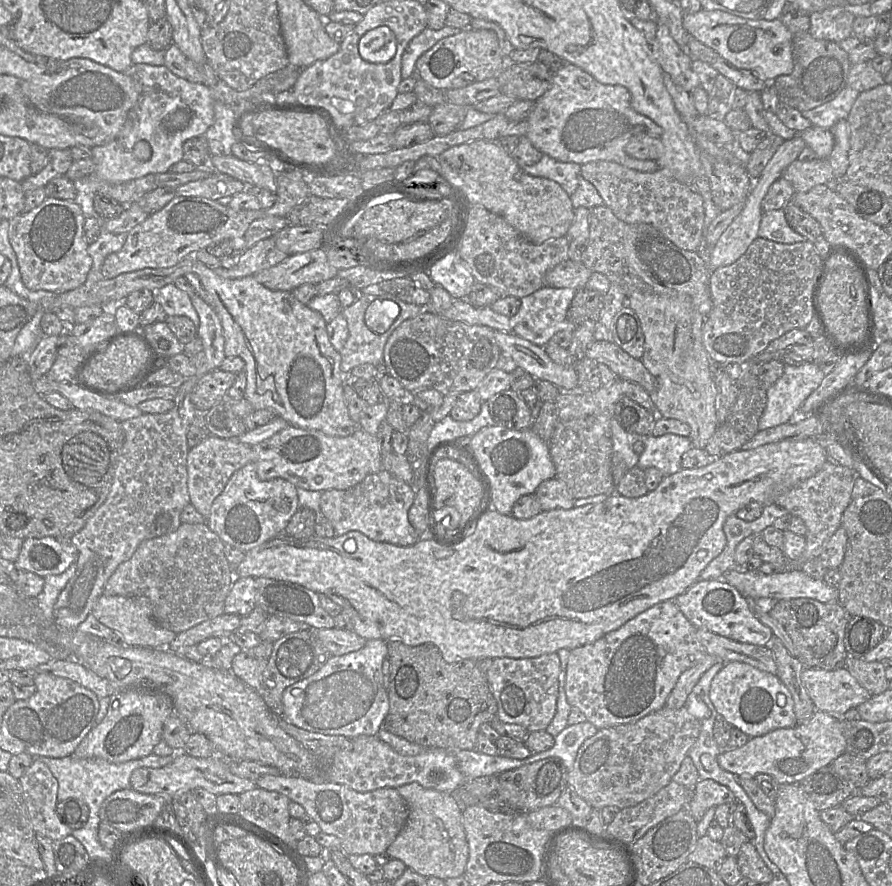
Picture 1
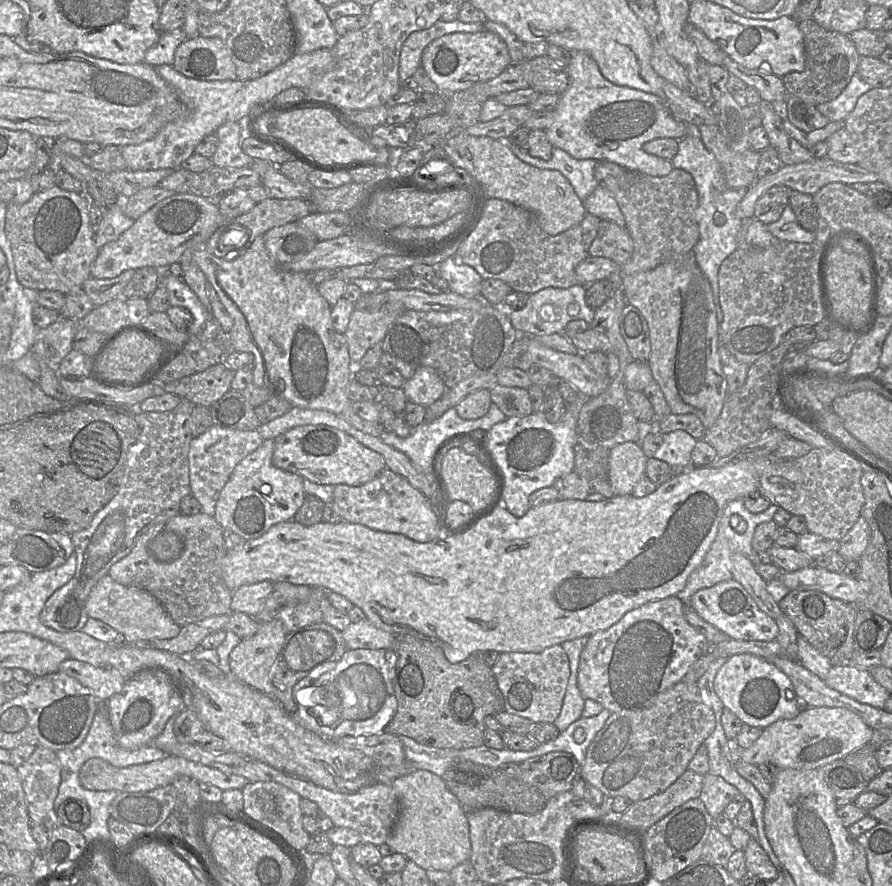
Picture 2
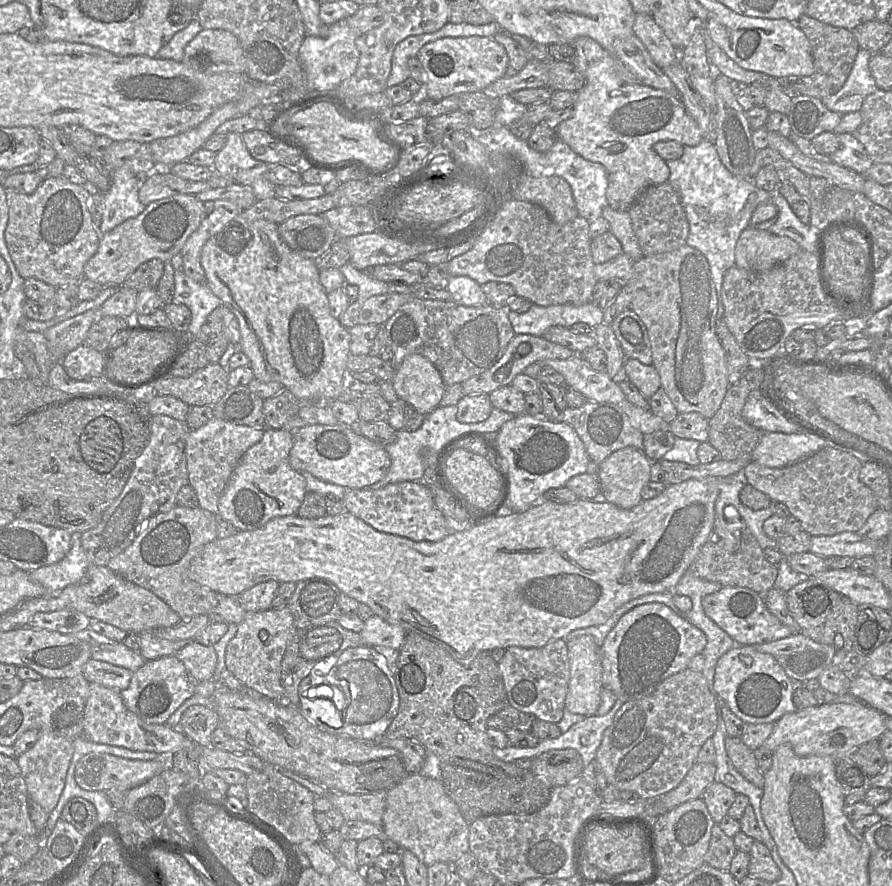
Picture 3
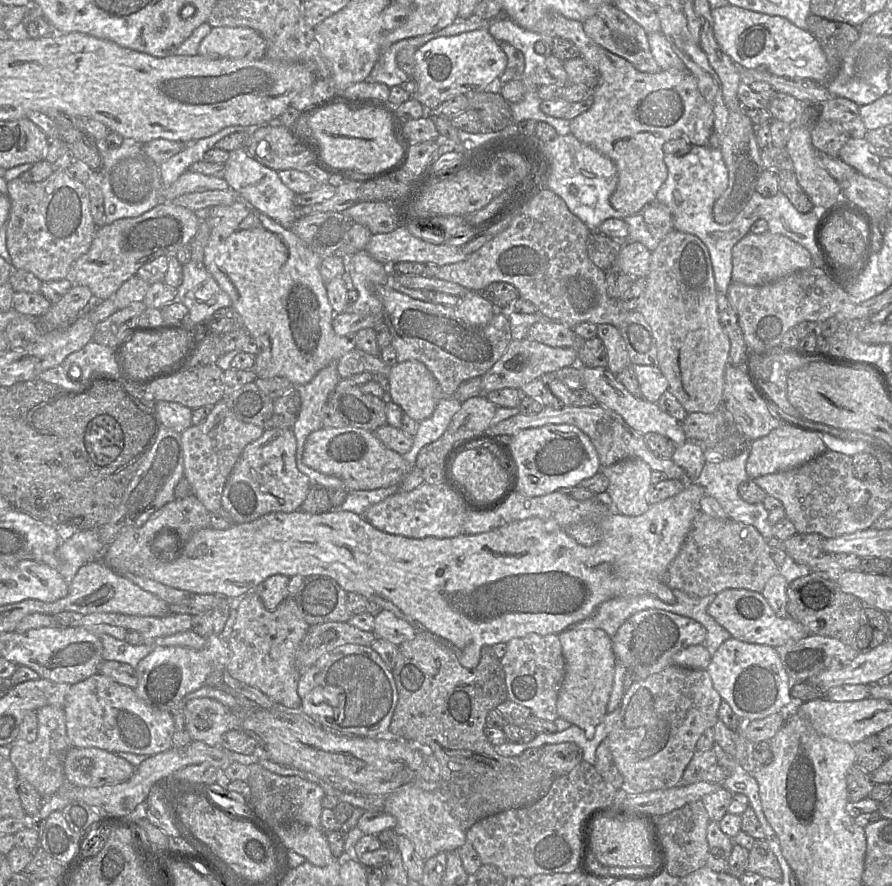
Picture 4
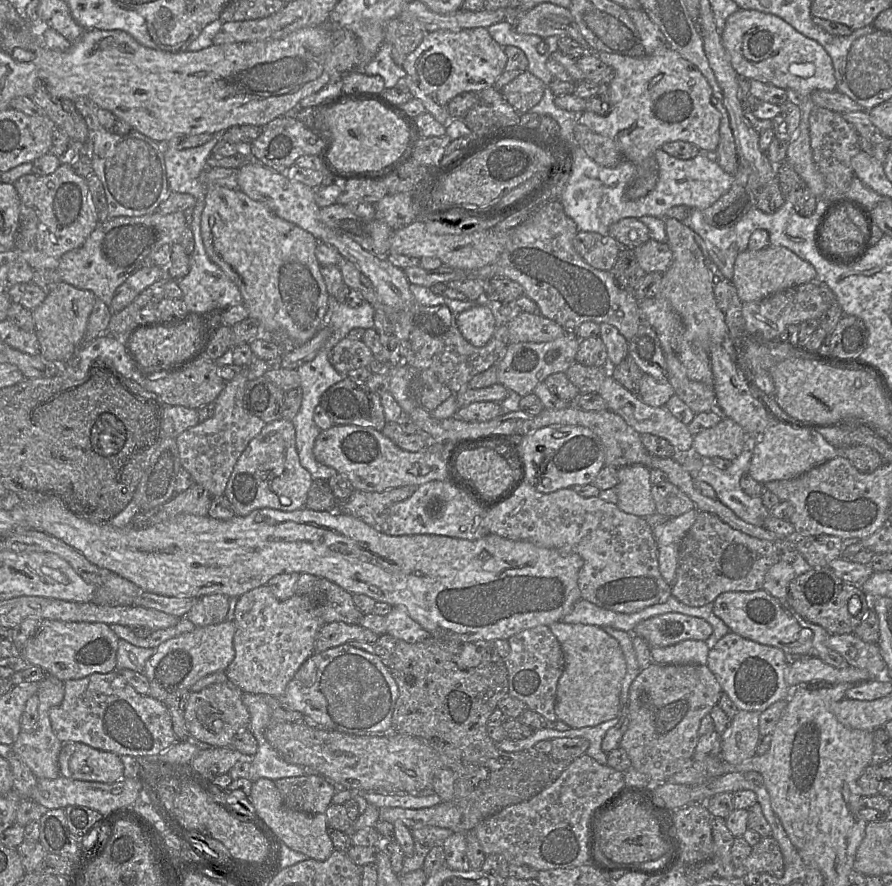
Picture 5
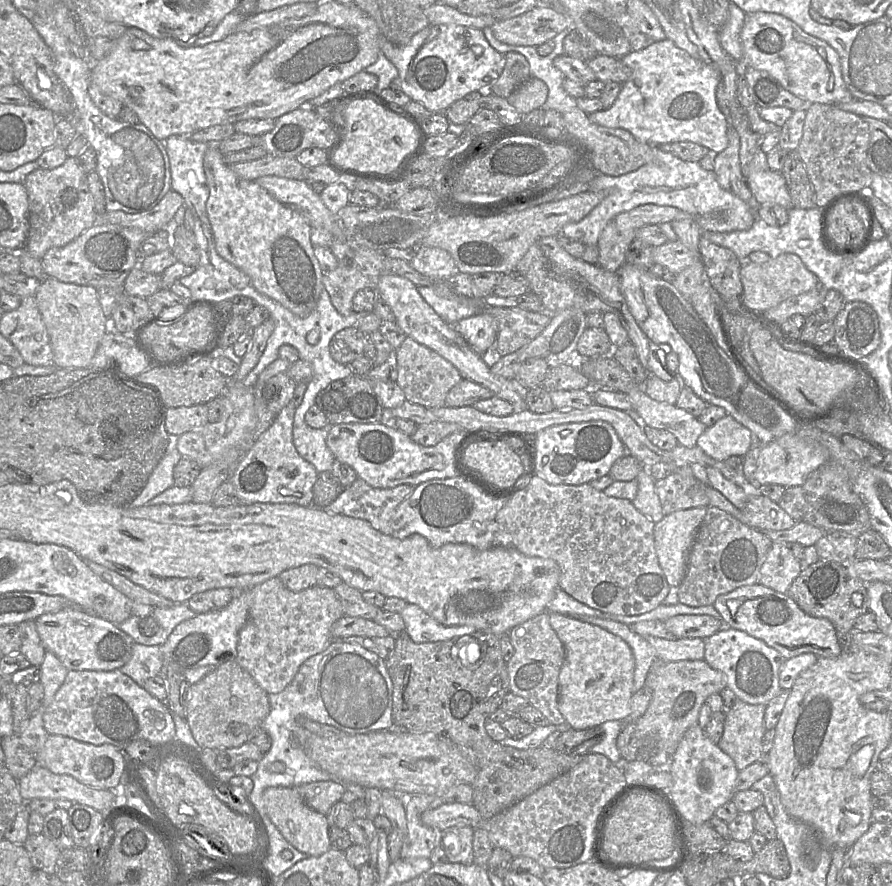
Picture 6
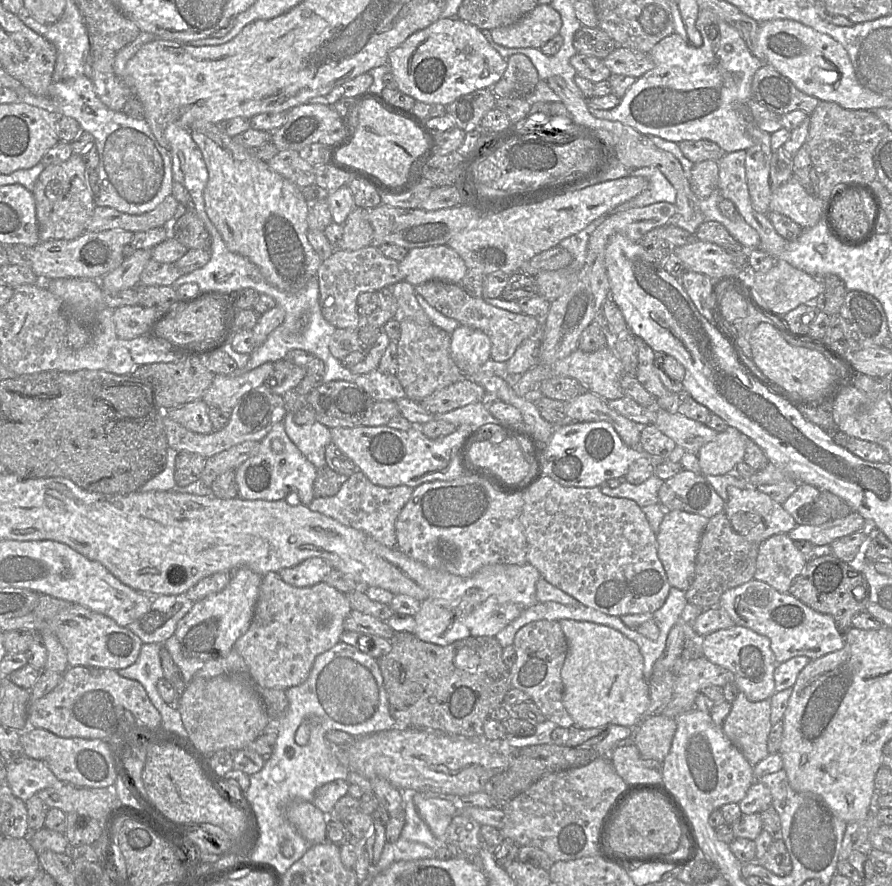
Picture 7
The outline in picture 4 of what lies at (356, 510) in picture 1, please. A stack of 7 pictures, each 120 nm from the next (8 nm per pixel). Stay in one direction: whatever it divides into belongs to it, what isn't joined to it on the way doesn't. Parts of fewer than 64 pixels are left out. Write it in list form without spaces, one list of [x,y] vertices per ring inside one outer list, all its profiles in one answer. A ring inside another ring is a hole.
[[[424,482],[410,492],[397,492],[372,505],[363,517],[378,530],[408,538],[450,538],[465,534],[466,511],[456,494],[442,483]]]

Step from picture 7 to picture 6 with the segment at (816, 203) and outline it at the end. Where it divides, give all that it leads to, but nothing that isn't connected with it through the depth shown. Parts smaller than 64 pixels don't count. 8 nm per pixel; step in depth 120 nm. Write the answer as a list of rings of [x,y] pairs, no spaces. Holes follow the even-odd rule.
[[[761,147],[755,151],[747,167],[747,186],[759,205],[778,204],[790,210],[794,206],[786,180],[780,172],[774,172],[769,168],[766,154]]]

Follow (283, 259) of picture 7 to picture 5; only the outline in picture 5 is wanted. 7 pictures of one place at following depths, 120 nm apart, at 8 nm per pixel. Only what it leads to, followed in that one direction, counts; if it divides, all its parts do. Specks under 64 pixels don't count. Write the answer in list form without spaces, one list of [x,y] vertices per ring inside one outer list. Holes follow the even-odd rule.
[[[215,184],[206,185],[200,229],[207,255],[238,286],[249,317],[259,322],[262,333],[283,332],[293,343],[293,348],[316,335],[327,312],[329,294],[315,254],[318,240],[311,233],[278,217],[241,190]]]

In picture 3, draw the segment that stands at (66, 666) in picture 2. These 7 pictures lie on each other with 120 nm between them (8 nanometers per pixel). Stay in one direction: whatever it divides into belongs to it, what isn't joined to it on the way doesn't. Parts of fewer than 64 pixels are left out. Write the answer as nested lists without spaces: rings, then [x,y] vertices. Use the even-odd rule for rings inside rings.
[[[89,659],[82,668],[82,675],[90,683],[122,691],[128,688],[133,672],[105,661]]]

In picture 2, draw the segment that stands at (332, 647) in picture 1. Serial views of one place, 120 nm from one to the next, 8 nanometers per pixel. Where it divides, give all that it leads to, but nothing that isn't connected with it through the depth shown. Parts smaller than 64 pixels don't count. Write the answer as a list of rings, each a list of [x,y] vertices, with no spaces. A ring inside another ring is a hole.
[[[368,619],[351,623],[341,631],[348,650],[392,649],[395,636],[374,626]]]

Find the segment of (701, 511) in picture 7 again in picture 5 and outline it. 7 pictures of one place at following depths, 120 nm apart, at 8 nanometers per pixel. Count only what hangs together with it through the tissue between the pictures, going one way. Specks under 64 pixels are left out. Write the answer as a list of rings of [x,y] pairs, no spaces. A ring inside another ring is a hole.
[[[669,481],[652,485],[651,494],[656,513],[664,517],[678,517],[695,508],[694,502]]]

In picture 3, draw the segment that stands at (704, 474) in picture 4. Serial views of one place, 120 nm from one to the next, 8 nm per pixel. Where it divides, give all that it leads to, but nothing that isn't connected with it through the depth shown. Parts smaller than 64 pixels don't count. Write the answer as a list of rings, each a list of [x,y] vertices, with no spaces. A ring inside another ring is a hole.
[[[744,469],[737,473],[723,477],[720,480],[719,495],[715,502],[715,521],[714,527],[723,528],[728,531],[741,530],[740,535],[753,535],[762,550],[767,548],[776,548],[777,540],[768,537],[763,531],[763,523],[774,513],[770,507],[761,510],[752,510],[743,505],[739,498],[741,489],[747,484]]]

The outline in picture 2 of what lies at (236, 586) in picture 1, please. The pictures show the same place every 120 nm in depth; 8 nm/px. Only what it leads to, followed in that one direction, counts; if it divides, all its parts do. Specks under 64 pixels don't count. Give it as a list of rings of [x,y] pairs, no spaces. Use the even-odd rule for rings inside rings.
[[[262,581],[238,587],[232,592],[231,612],[243,612],[255,617],[273,592],[273,584],[270,581]]]

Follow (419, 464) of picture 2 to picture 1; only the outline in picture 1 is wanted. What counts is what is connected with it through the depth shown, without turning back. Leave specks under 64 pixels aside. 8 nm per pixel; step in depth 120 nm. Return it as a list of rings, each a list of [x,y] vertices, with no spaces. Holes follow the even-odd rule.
[[[482,402],[479,414],[470,421],[456,421],[450,415],[435,423],[427,440],[428,449],[442,441],[472,437],[483,427],[494,426],[487,402]]]

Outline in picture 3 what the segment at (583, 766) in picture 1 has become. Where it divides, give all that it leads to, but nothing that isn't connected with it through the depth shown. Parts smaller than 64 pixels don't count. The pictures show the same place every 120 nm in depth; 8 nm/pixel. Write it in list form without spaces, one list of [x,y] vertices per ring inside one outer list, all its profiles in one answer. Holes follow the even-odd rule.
[[[688,668],[665,679],[652,694],[623,703],[604,731],[595,756],[607,783],[635,792],[639,799],[654,799],[676,788],[696,763],[705,741],[714,735],[719,707],[720,700],[710,691],[702,672]]]

